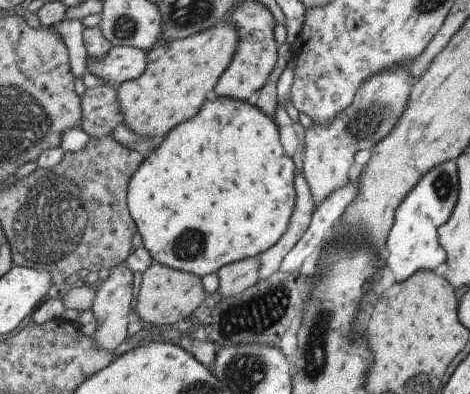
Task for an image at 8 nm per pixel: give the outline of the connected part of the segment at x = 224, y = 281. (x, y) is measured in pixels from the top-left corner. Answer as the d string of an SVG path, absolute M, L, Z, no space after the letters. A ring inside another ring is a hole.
M261 254L222 267L218 273L220 286L214 294L216 299L241 295L241 293L245 293L247 289L257 284L261 279L259 257L261 257Z

